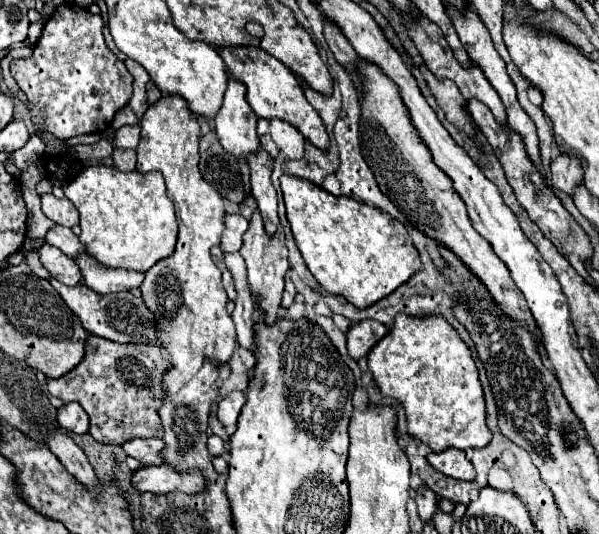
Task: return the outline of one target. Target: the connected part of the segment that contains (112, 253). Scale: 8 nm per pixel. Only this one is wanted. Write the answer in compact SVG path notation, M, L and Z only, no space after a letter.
M88 166L65 187L65 197L73 201L81 213L81 235L79 235L81 243L87 245L87 253L91 257L95 257L99 263L107 267L149 271L157 261L167 259L175 251L177 219L175 219L173 203L165 193L163 175L159 171L123 173L123 171L117 171L115 167Z

